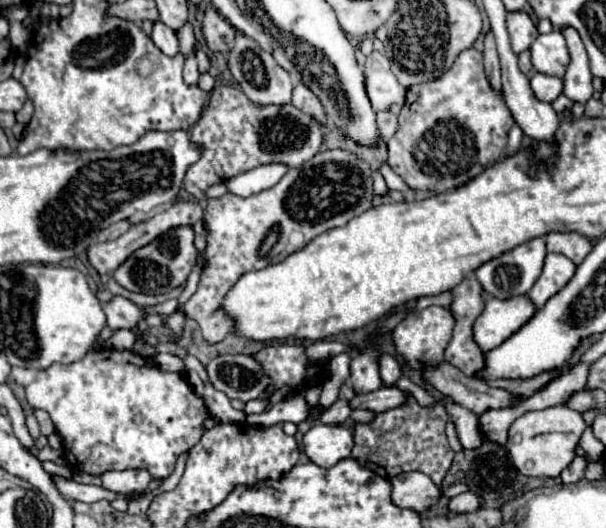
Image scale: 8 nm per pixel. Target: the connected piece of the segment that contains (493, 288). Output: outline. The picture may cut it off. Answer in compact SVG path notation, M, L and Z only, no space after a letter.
M533 238L517 248L513 248L511 252L505 252L501 254L499 258L495 260L489 260L485 262L483 266L477 268L477 280L481 282L483 290L487 294L493 294L495 298L513 298L513 296L525 296L531 286L535 284L535 280L539 278L541 270L543 270L543 260L545 260L545 240L543 238Z

